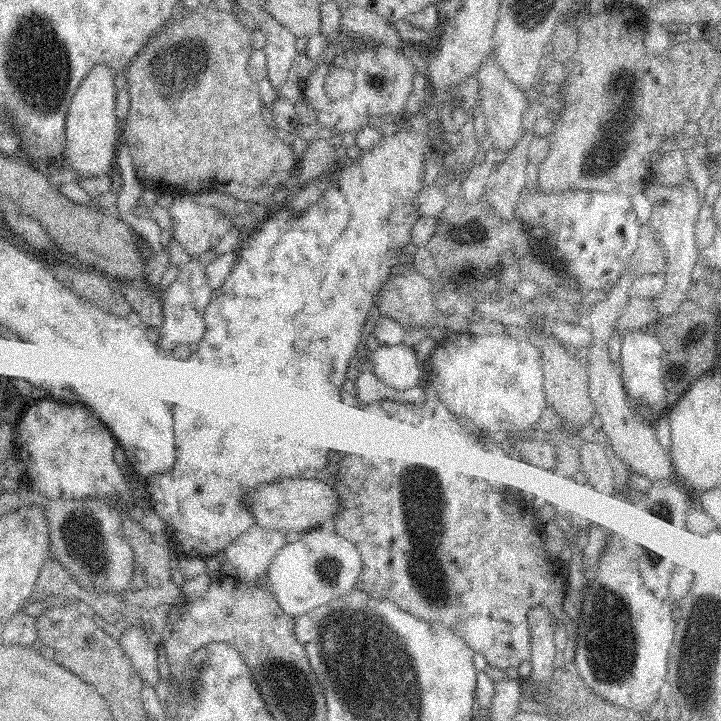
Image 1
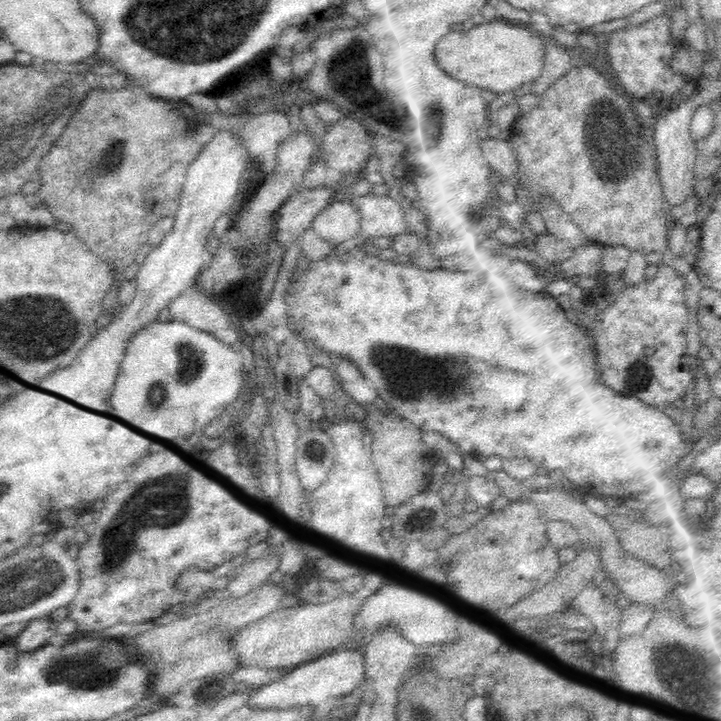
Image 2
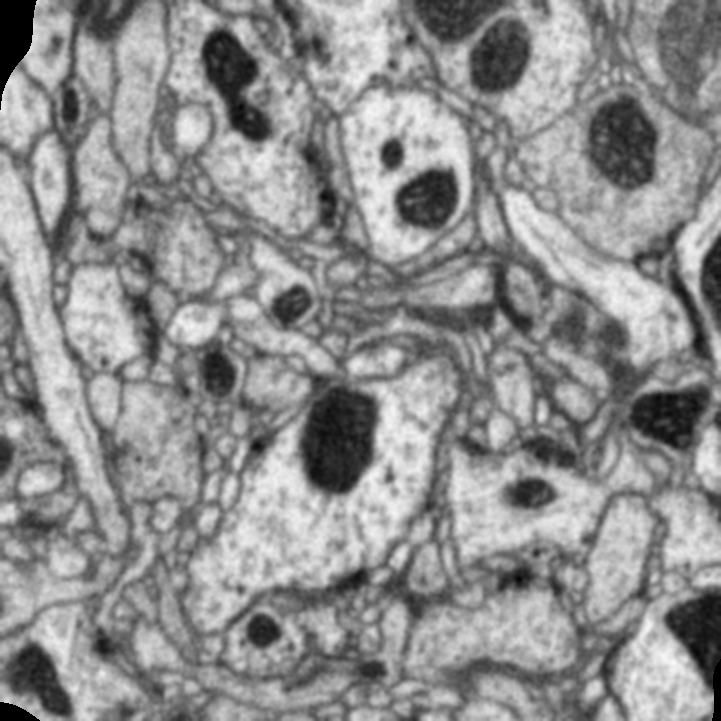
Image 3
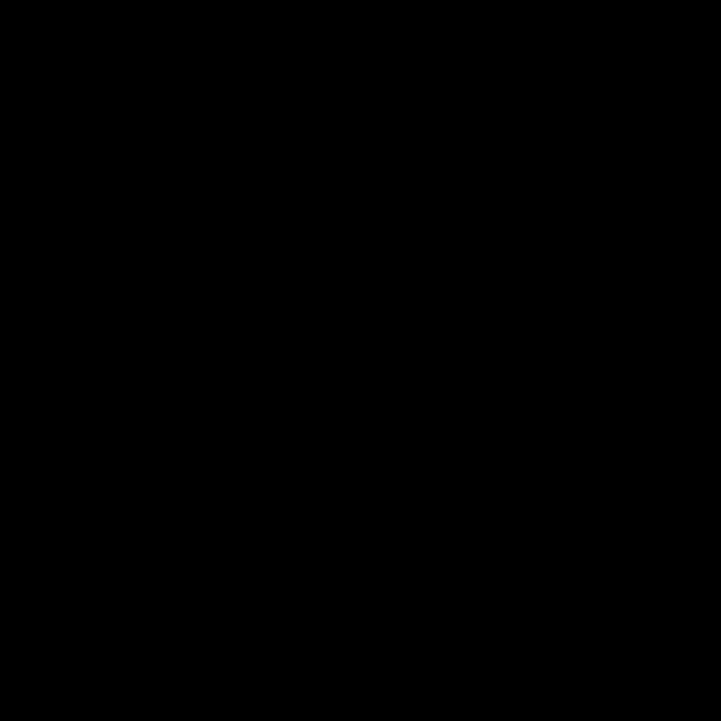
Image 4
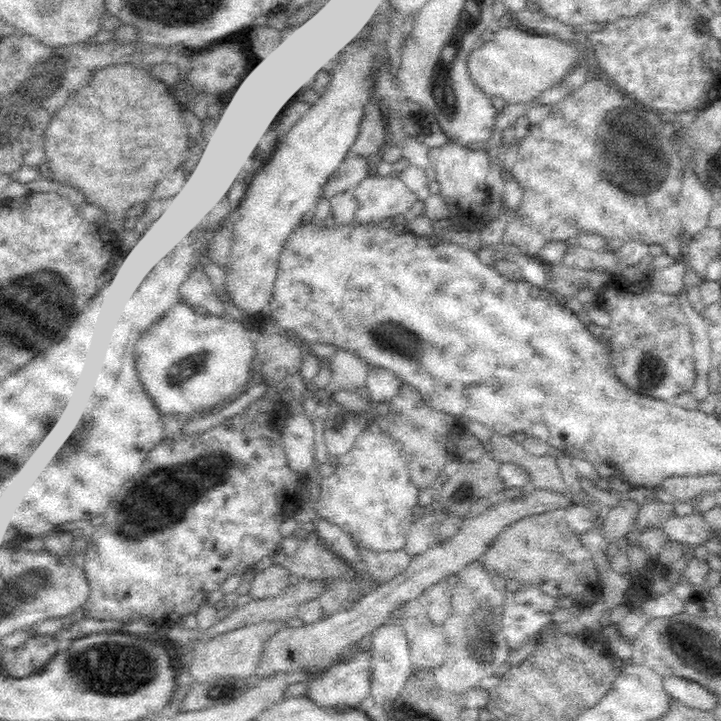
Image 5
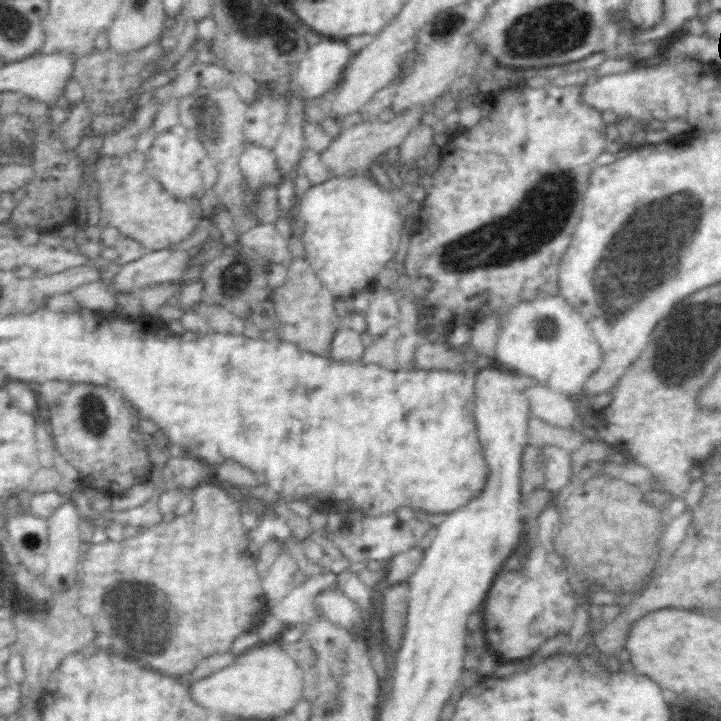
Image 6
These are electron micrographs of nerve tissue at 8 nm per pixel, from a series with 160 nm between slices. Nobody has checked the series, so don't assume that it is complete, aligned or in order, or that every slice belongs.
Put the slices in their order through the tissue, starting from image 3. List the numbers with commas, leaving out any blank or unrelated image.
3, 2, 5, 6, 1

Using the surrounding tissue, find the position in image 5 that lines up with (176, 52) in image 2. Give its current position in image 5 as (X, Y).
(155, 29)

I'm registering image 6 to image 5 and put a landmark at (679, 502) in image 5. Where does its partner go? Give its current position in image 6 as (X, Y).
(35, 279)

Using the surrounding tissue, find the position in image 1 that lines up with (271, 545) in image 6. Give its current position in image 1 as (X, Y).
(214, 208)

